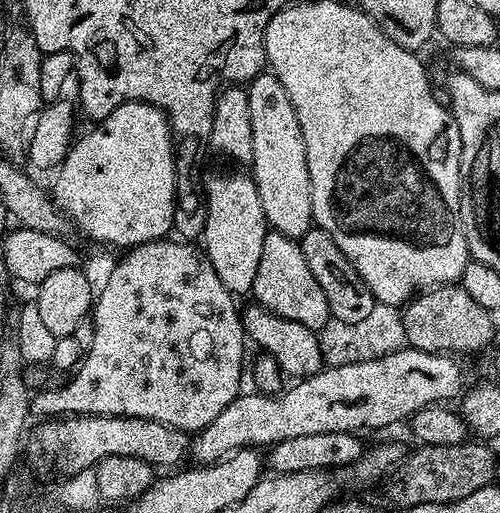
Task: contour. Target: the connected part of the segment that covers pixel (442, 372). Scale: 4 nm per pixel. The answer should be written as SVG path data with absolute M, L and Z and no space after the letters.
M407 347L401 349L400 351L396 351L392 355L384 355L380 359L368 359L367 361L361 361L360 363L348 363L347 365L332 365L329 367L323 367L321 371L319 371L316 375L312 375L311 377L303 377L301 379L295 380L293 382L294 385L291 387L290 390L279 392L277 395L267 395L259 391L251 391L252 393L243 392L239 395L232 403L228 403L228 407L224 407L224 411L220 411L220 415L216 415L216 419L212 419L212 423L208 423L208 427L204 427L203 429L199 429L196 436L193 438L192 441L192 457L195 457L195 462L201 463L203 465L210 465L214 461L220 461L224 457L229 457L232 451L237 451L239 449L253 449L255 447L263 447L262 445L266 445L265 447L273 447L278 445L284 439L296 439L296 435L324 435L324 431L344 431L345 433L358 433L359 431L363 431L362 429L382 429L385 425L394 425L397 421L405 422L414 413L420 411L422 408L428 408L430 406L437 406L439 403L450 403L450 400L453 399L454 396L457 398L459 394L463 392L464 386L462 387L462 365L457 356L451 355L449 353L429 353L428 351L418 350L411 347Z

